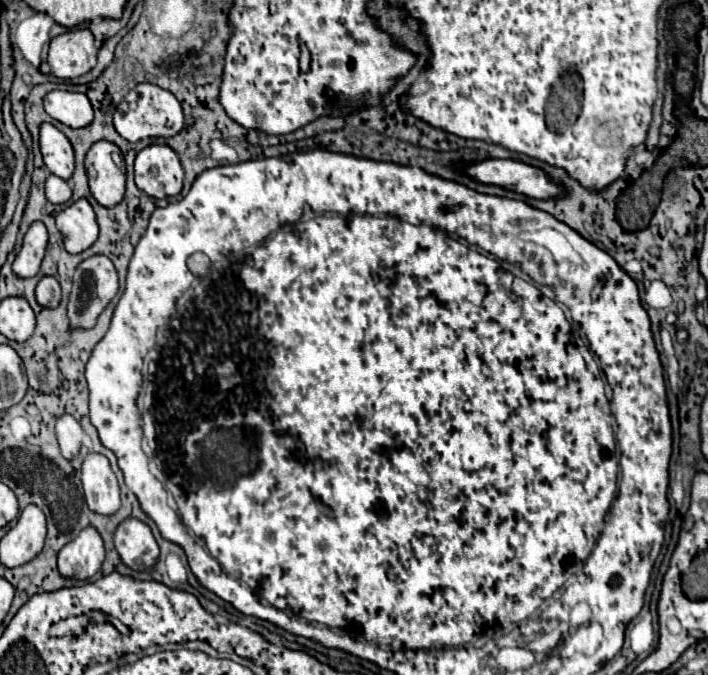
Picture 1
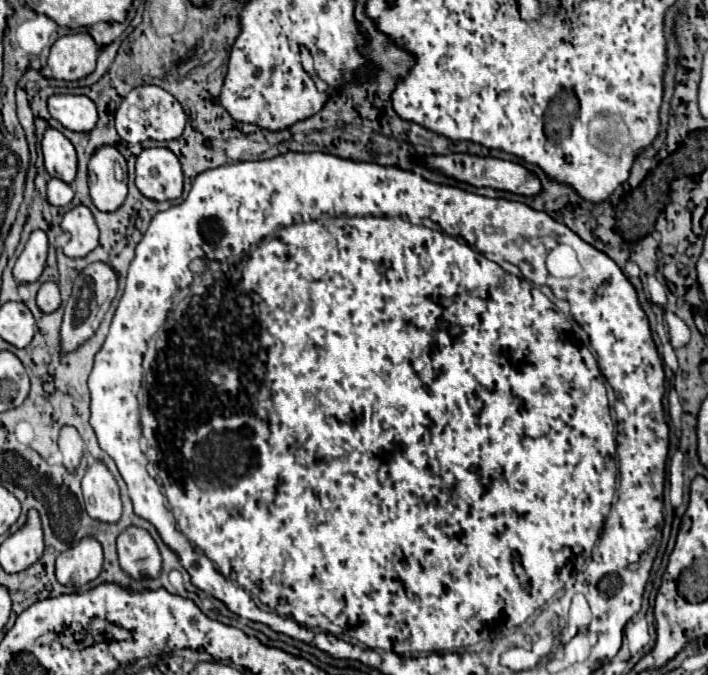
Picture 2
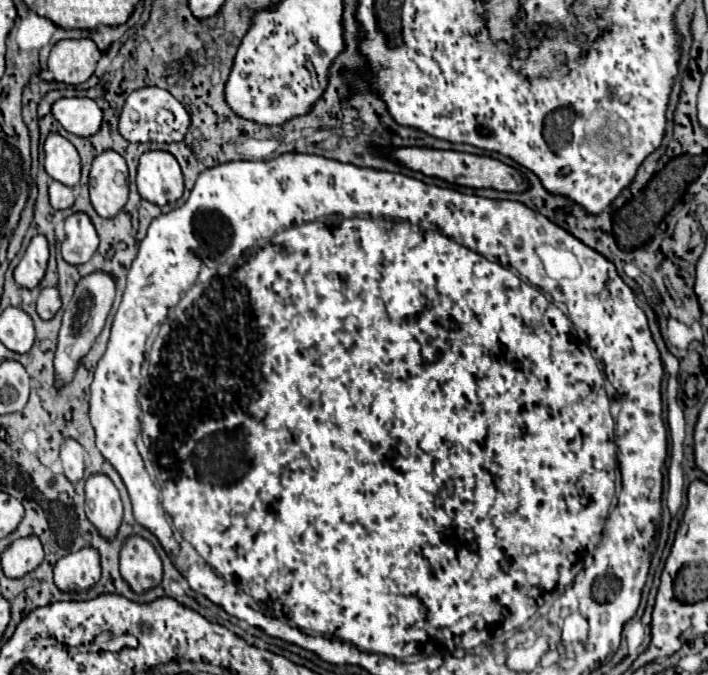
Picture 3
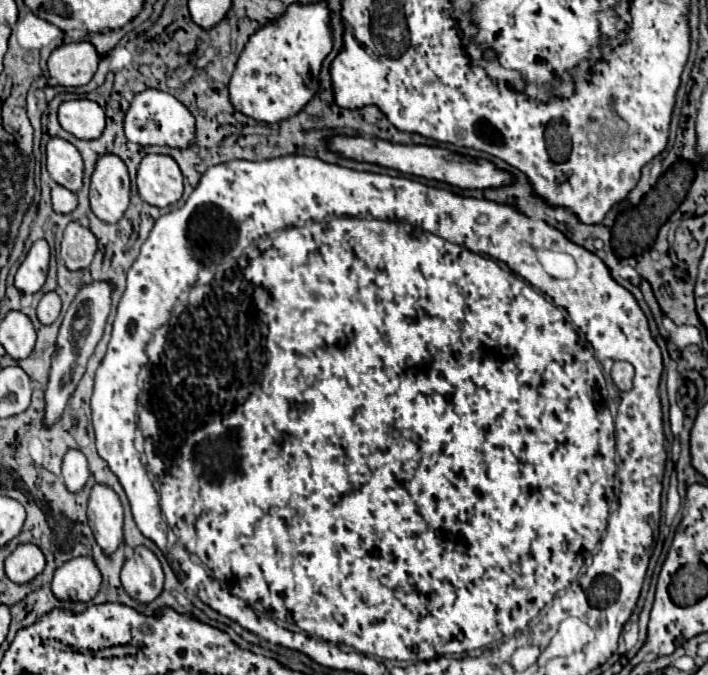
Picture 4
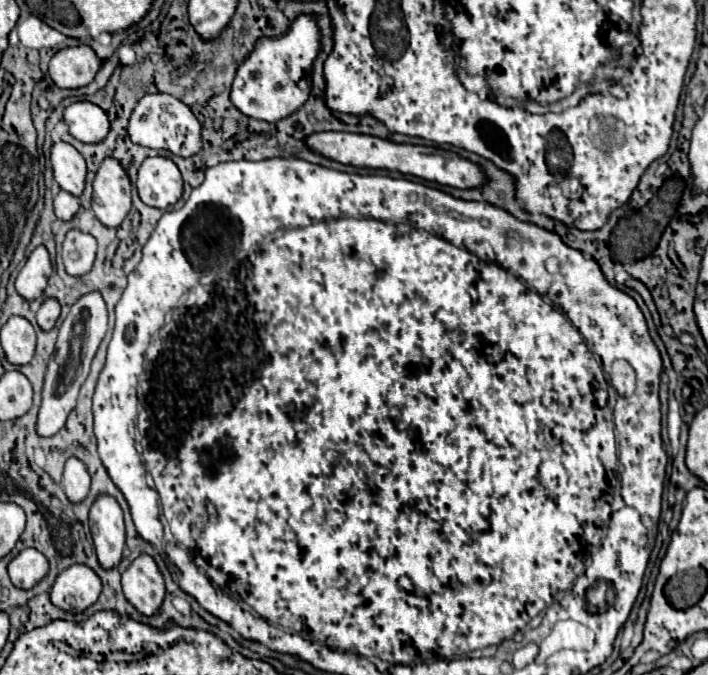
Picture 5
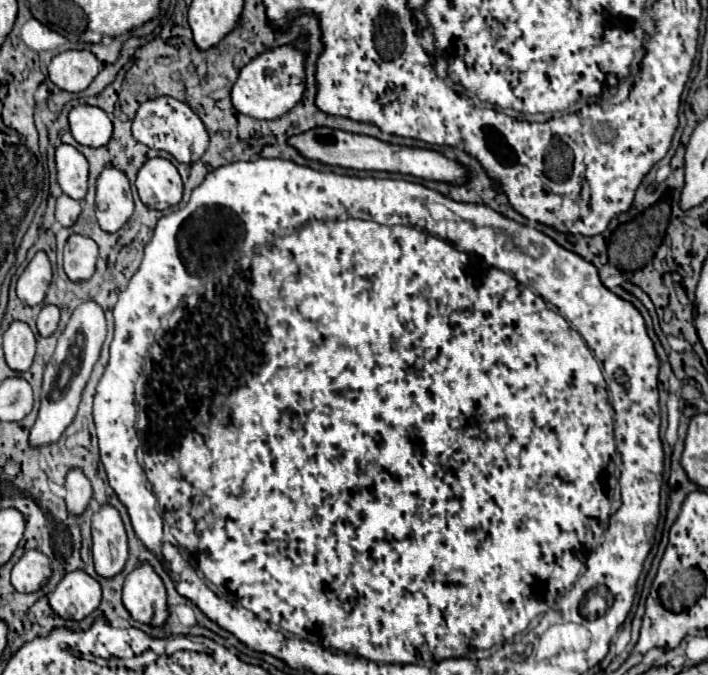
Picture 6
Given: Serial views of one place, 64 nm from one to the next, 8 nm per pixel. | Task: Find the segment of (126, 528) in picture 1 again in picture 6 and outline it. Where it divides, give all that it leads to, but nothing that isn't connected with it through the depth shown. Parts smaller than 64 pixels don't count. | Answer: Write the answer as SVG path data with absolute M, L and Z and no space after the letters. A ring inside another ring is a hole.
M142 564L126 576L124 582L124 606L136 622L160 628L170 616L166 588L160 576Z

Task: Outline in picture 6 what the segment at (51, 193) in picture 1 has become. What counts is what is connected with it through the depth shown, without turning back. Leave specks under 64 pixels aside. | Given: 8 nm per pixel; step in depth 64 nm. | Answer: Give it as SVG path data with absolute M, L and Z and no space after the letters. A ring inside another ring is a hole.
M62 194L58 196L56 200L56 220L64 226L64 228L70 228L82 214L82 206L78 200L72 200L70 196Z

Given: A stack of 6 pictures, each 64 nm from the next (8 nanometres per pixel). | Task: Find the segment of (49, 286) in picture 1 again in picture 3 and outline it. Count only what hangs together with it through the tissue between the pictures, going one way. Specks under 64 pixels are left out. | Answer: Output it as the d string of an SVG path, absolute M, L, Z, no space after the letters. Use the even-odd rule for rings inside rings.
M44 288L38 296L38 316L42 320L52 320L54 314L60 310L60 294L56 288Z

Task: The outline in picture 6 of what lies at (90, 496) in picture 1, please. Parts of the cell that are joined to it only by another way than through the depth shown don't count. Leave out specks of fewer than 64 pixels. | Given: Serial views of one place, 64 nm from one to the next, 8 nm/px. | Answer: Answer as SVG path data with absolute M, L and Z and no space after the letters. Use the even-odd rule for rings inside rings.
M106 504L92 516L92 540L96 572L106 580L120 574L128 560L128 542L116 508Z

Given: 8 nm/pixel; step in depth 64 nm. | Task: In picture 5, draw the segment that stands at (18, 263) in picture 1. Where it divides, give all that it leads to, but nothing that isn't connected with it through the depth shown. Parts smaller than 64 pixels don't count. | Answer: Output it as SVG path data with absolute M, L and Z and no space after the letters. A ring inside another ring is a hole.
M38 246L28 256L24 268L16 278L16 292L28 302L38 300L48 284L50 274L52 274L52 264L50 264L48 250L44 246Z

